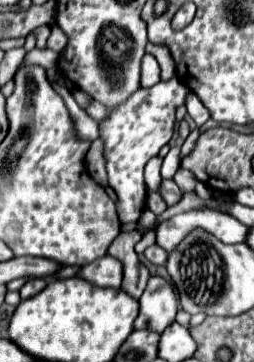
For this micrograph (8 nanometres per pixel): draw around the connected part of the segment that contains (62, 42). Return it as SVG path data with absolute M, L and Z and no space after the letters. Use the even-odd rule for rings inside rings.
M54 22L52 24L52 32L50 32L50 38L48 38L48 48L54 50L54 52L62 52L62 48L66 46L66 34L62 32L62 28Z

